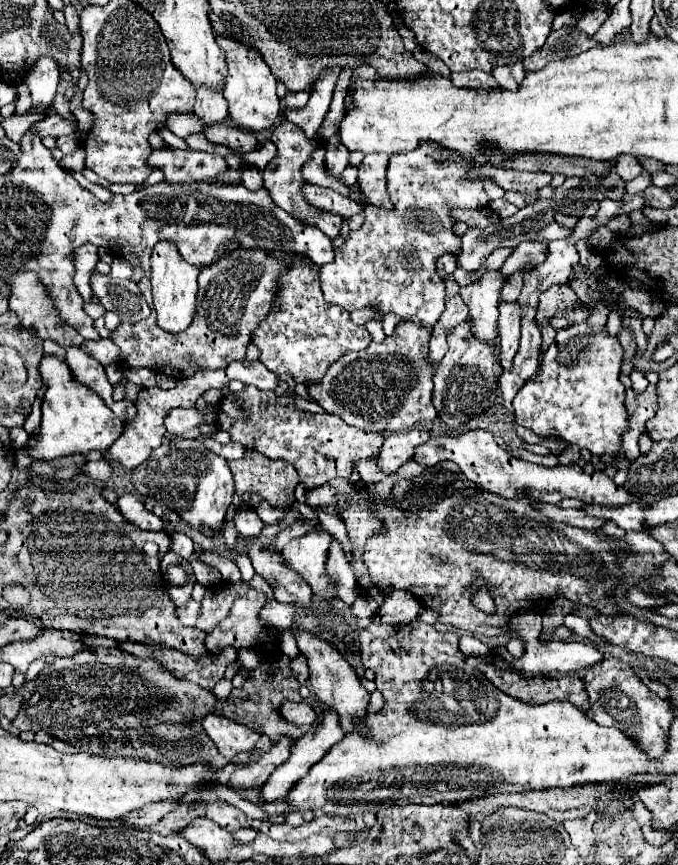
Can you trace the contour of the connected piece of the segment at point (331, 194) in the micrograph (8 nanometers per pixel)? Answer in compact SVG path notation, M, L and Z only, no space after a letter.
M306 185L304 189L308 189L306 201L308 201L310 205L316 205L316 207L328 209L328 211L334 211L334 213L342 215L344 219L350 219L352 215L364 213L364 205L352 201L350 197L340 195L340 193L334 191L334 189L320 187L320 185Z

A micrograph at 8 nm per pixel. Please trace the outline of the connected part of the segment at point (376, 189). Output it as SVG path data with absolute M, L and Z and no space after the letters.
M366 155L362 159L362 163L358 165L360 175L360 187L366 195L366 201L376 205L376 207L384 207L384 209L392 209L392 201L388 195L388 183L386 183L386 167L388 167L388 155Z

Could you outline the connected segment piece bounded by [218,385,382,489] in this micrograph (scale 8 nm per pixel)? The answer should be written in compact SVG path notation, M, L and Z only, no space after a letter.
M252 385L240 391L236 401L220 401L218 425L230 433L232 441L242 443L246 449L254 449L270 459L292 463L306 489L320 487L336 477L350 477L352 463L376 455L382 445L380 435L348 427L348 423L344 423L338 415L308 411L298 413L292 399L276 397L274 391L260 391Z

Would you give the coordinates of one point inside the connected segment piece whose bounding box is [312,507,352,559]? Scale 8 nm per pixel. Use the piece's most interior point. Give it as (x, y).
(331, 521)

